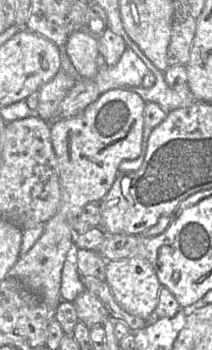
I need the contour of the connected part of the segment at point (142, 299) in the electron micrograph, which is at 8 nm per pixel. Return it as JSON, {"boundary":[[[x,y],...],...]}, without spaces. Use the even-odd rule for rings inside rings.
{"boundary":[[[134,256],[107,261],[105,282],[125,311],[143,319],[154,318],[162,285],[148,259]]]}

